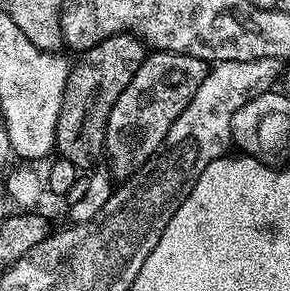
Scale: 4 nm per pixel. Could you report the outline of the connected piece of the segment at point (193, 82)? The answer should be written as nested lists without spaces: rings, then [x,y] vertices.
[[[148,52],[141,67],[137,67],[137,75],[125,82],[117,103],[113,103],[113,111],[107,116],[105,148],[111,164],[109,173],[116,182],[132,177],[158,151],[177,115],[197,95],[197,87],[201,87],[208,68],[208,62],[188,53]]]

